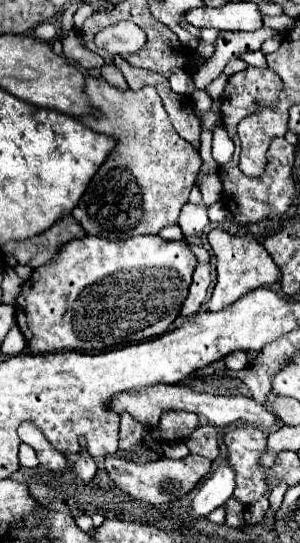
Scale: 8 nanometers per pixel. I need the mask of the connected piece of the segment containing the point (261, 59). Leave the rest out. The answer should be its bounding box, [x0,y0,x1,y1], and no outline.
[240,50,266,66]

